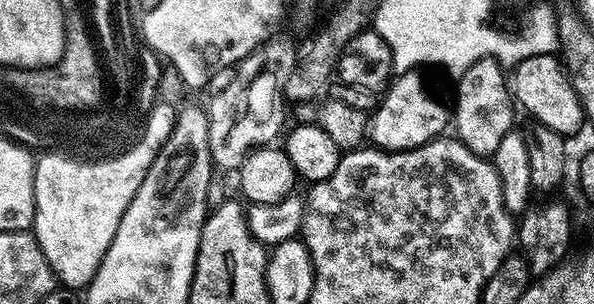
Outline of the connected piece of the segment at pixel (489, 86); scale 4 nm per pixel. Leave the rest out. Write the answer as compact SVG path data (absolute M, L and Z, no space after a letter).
M490 56L473 62L473 66L469 66L469 70L465 70L457 78L456 84L459 85L455 88L455 108L453 104L454 135L473 154L484 158L494 157L501 138L513 131L514 124L511 123L515 120L515 112L517 113L508 88L508 73L506 76L503 72L506 72L504 65L498 64Z

